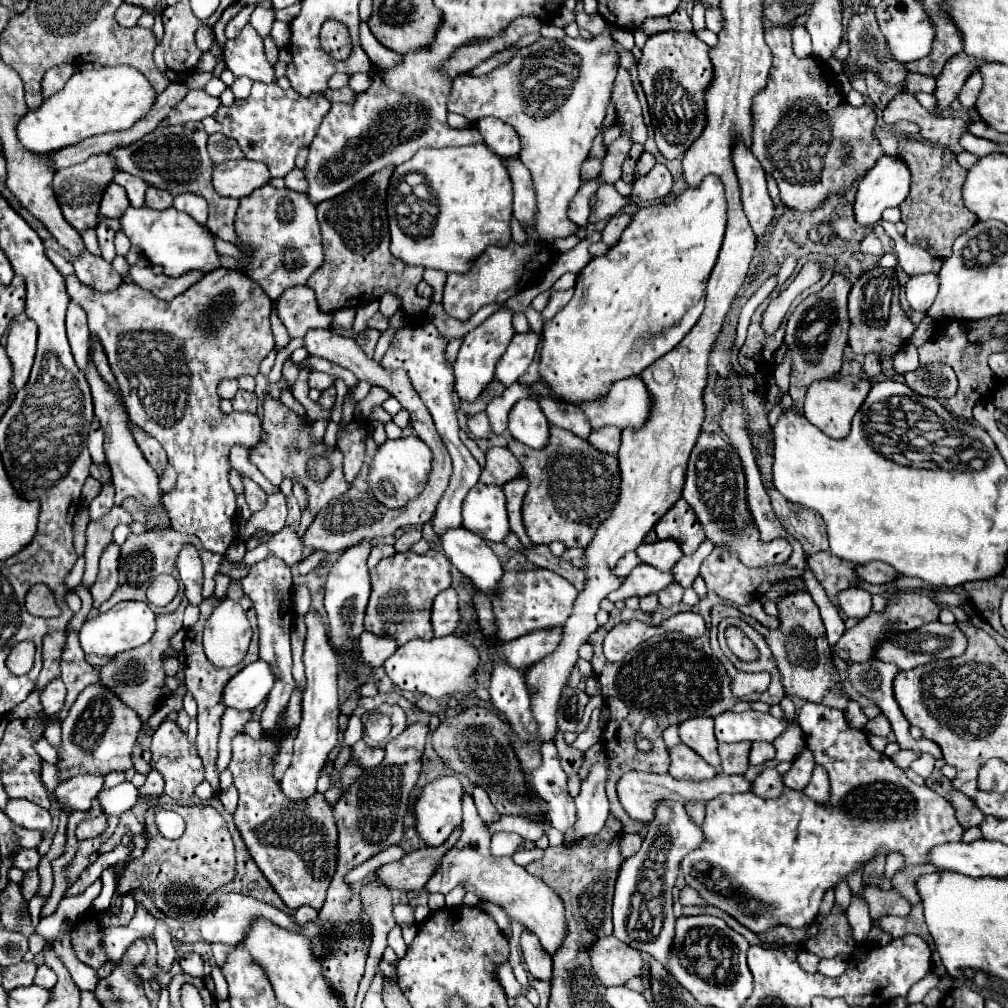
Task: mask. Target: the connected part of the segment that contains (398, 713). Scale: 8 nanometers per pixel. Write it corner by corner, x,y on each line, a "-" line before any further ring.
393,705
391,723
393,723
393,729
391,729
389,737
387,737
383,743
375,743
375,741
365,741
365,743
367,743
367,745
371,745
371,747
377,747
377,745
385,745
389,739
393,739
393,737
397,737
399,733
403,733
403,729
405,729
407,725
405,725
405,711
403,711
399,705

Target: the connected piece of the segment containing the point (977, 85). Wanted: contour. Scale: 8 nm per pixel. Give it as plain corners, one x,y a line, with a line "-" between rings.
975,71
975,73
967,79
965,87
961,89
961,95
959,95
961,105
967,107
967,109
971,109
971,107
975,105
977,97
979,97
979,93
981,93
981,87
983,87
983,79
981,79
979,71

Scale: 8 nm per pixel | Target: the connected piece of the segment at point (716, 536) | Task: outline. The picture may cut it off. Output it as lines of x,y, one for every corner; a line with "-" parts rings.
701,433
697,445
689,457
687,479
683,487
683,497
695,509
699,521
705,527
707,539
715,545
727,545
737,551
741,563
747,567
769,567
779,565
789,555
789,545
783,539
773,539
769,543
759,541
759,531
749,515
745,503
745,473
735,449
717,433

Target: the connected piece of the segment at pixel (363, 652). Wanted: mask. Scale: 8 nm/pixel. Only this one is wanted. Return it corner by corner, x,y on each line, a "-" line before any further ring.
361,633
359,635
359,649
355,647
355,653
359,657
359,663
369,667
383,667
387,657
395,653
395,639
391,637
379,637
373,633

